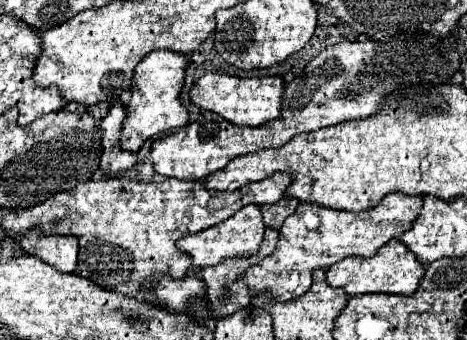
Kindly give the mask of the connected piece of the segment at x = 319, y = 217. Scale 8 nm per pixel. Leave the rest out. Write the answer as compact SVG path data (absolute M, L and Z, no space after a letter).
M388 193L376 207L362 213L336 211L328 207L300 203L296 213L284 221L276 251L264 257L258 265L250 267L244 281L256 293L270 291L276 301L290 301L294 297L300 297L310 289L312 271L328 269L330 265L350 255L376 255L376 251L392 237L400 237L404 231L408 231L408 227L412 227L420 209L422 197L404 193Z

